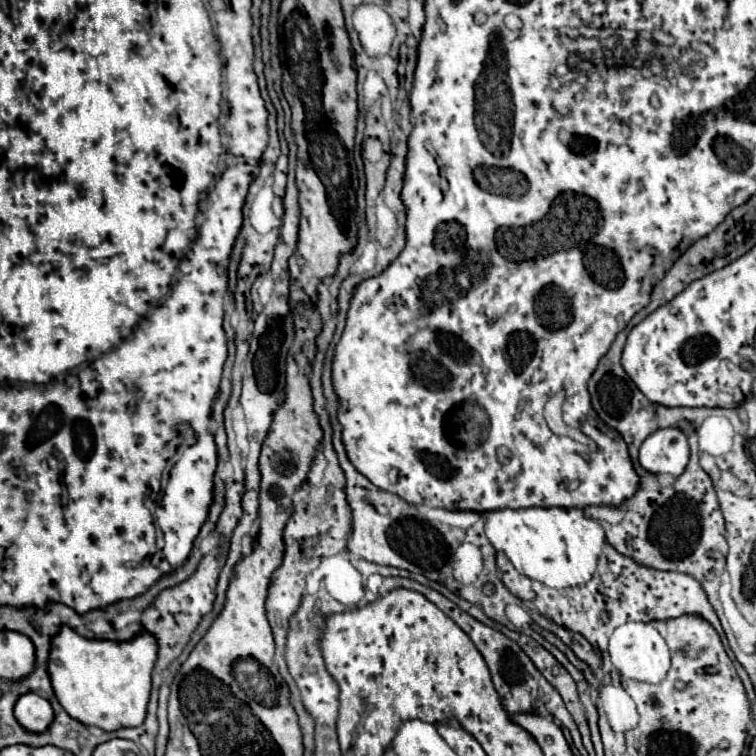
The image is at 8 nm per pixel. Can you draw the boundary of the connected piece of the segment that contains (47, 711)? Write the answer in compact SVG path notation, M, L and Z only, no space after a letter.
M32 691L18 697L14 705L14 715L24 729L34 733L42 733L52 723L50 703Z

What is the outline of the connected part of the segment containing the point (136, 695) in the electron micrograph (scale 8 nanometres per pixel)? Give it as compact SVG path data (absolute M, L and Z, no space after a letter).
M68 625L52 637L48 673L60 705L70 717L104 731L138 727L150 699L150 673L156 663L158 643L152 633L138 633L128 641L86 639Z

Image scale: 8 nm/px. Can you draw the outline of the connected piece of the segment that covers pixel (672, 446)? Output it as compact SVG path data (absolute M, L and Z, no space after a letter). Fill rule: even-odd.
M658 429L640 447L640 465L650 473L670 473L678 477L688 465L688 439L680 429Z

